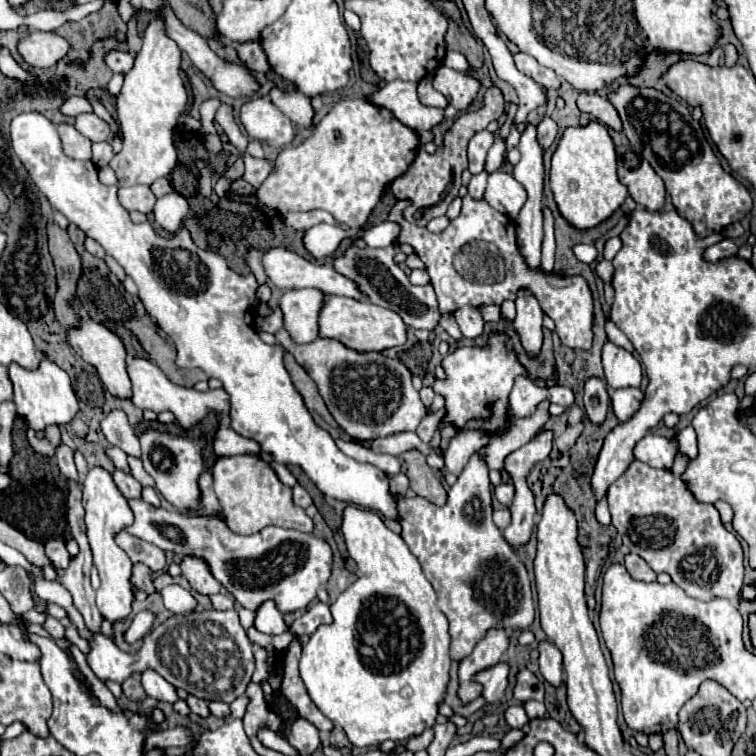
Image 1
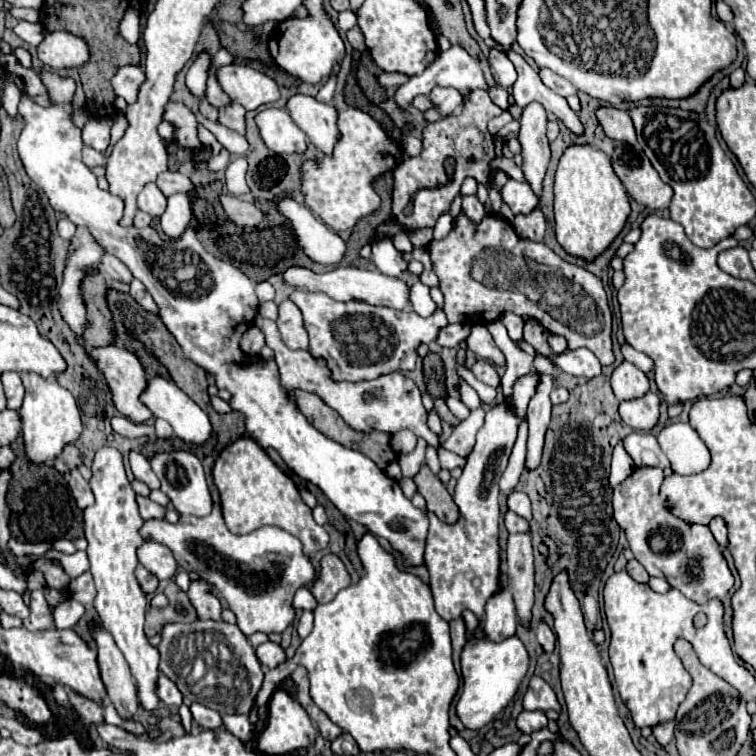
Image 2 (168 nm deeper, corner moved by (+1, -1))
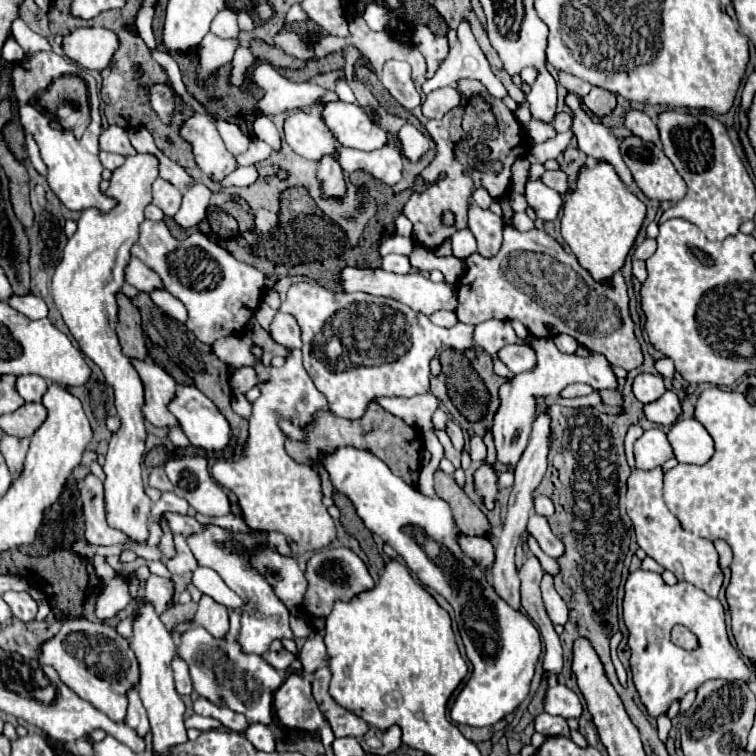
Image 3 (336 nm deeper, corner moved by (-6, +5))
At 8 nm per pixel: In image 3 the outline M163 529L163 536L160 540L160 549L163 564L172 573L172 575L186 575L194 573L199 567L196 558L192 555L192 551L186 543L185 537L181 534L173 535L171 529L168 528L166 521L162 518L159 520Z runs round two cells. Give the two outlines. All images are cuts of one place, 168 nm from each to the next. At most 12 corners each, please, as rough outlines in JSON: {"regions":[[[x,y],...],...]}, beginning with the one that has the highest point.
{"regions":[[[159,520],[163,529],[160,540],[162,560],[171,559],[175,555],[173,532],[166,521]],[[181,534],[173,535],[175,555],[163,559],[172,575],[194,573],[196,558]]]}

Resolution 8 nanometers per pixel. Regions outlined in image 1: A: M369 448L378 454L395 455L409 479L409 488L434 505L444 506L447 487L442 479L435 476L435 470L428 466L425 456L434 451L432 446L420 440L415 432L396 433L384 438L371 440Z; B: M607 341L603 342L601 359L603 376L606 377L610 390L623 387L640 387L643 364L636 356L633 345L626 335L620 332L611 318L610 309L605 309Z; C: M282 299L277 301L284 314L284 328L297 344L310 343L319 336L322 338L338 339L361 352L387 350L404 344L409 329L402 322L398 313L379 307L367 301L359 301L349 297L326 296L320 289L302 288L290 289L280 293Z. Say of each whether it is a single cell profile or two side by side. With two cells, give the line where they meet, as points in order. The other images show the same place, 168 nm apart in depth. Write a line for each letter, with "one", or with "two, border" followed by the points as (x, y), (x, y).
A: two, border (425, 455), (416, 448), (412, 448), (405, 450), (397, 456)
B: two, border (608, 340), (621, 346), (634, 354)
C: two, border (327, 296), (318, 317), (320, 335)

